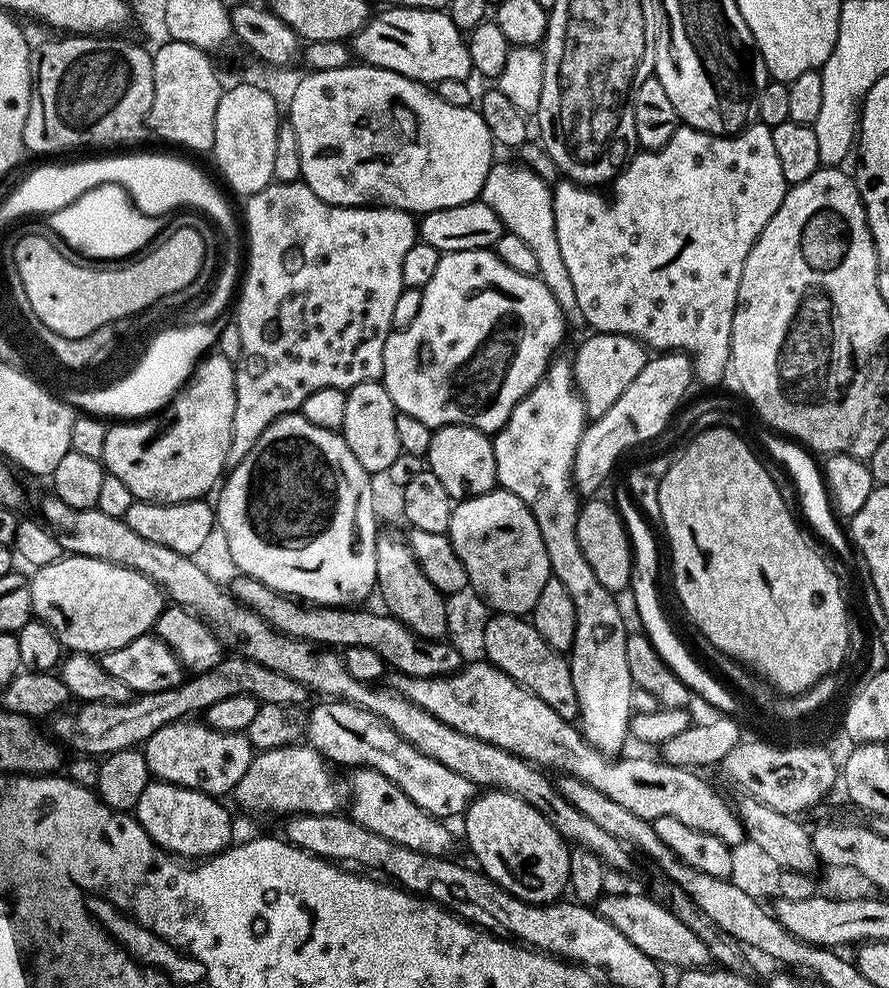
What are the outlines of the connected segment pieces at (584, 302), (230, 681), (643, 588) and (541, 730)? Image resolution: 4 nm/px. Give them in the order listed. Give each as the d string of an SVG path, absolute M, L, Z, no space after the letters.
M752 122L743 130L731 136L711 136L709 132L703 132L697 128L681 126L676 129L676 133L670 138L670 142L666 142L666 146L655 150L640 150L635 153L625 164L624 169L616 175L616 179L611 181L610 189L612 193L609 196L603 196L603 191L593 190L591 187L583 184L575 184L570 179L564 178L552 188L552 205L554 206L554 231L558 233L558 247L562 249L562 258L566 262L566 271L570 274L570 282L574 285L574 294L578 298L578 310L582 310L584 315L584 324L592 327L593 333L609 332L610 334L622 334L623 336L632 336L635 340L639 340L645 349L661 352L685 352L692 359L692 370L697 381L700 380L704 384L716 384L730 368L732 359L732 323L734 322L734 310L738 302L738 282L742 282L742 266L746 266L746 258L750 254L750 250L754 246L756 239L762 234L762 230L766 226L766 222L770 222L770 218L774 218L774 214L778 210L778 206L782 206L784 196L789 190L789 184L782 178L782 166L778 163L778 154L774 151L774 138L772 137L772 129L767 128L765 124Z
M228 654L218 666L189 675L178 686L170 686L170 690L136 694L130 702L80 702L75 705L77 708L61 710L51 717L50 732L65 749L73 748L73 753L103 758L109 752L139 749L154 730L162 730L162 726L173 724L175 720L203 714L210 706L232 698L234 694L252 696L261 704L277 703L282 707L300 708L309 703L310 690L302 686L302 682L294 682L294 678L278 674L278 670L270 670L270 666L262 666L239 654Z
M624 494L621 495L620 504L618 503L618 511L624 519L624 526L628 529L628 535L634 549L634 571L632 573L632 583L630 585L634 598L638 602L638 614L640 615L640 628L645 636L650 638L650 642L654 646L654 650L658 650L658 654L662 654L662 658L666 662L666 666L670 666L670 670L674 670L674 674L678 674L678 678L682 678L682 682L686 682L686 686L697 697L700 696L712 708L717 708L717 713L735 717L736 711L742 705L741 697L737 696L732 689L728 688L720 680L716 680L703 668L696 659L690 654L690 650L686 650L686 646L680 640L680 636L674 630L673 621L668 621L668 616L664 613L664 608L660 605L660 596L656 593L656 580L652 575L656 572L656 544L652 541L652 532L649 521L645 519L636 503L632 501L632 497Z
M465 663L457 672L445 676L414 678L396 674L393 677L391 688L414 702L414 706L422 706L426 714L434 714L438 722L446 722L446 726L454 726L454 730L462 730L462 734L482 738L482 742L513 752L541 769L578 778L594 786L594 790L602 790L606 798L618 802L618 806L630 810L630 814L638 814L638 818L653 822L658 818L678 818L682 826L710 834L723 844L745 843L739 811L733 805L731 808L723 794L715 792L700 777L703 775L699 771L665 764L660 758L643 760L640 756L613 758L602 755L586 742L573 721L562 718L562 714L554 714L542 698L490 663Z

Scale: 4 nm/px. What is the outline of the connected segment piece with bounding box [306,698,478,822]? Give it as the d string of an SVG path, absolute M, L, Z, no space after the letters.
M328 698L320 703L324 704L314 705L315 703L313 703L311 705L312 712L307 713L306 740L311 747L317 748L325 761L331 762L333 765L335 765L334 763L352 764L351 766L356 768L373 768L386 774L386 778L390 778L390 782L398 785L402 794L406 794L406 798L410 798L410 802L414 802L414 806L422 806L422 810L426 810L426 814L437 816L438 819L445 822L451 821L451 816L463 817L464 813L468 811L469 804L478 795L477 785L472 784L470 778L462 778L462 774L454 774L454 770L449 770L447 766L434 762L434 758L426 758L426 754L422 754L422 750L414 750L414 746L410 746L410 742L406 742L406 738L402 738L402 734L398 734L398 730L394 730L386 721L378 718L378 714L335 698Z

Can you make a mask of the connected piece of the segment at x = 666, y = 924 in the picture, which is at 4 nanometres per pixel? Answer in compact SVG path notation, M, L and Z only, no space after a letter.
M638 892L607 893L598 899L596 909L600 916L621 930L638 950L662 966L668 964L676 966L678 970L687 970L692 967L705 967L711 963L708 948L688 929L685 919L676 918L655 897L650 898Z

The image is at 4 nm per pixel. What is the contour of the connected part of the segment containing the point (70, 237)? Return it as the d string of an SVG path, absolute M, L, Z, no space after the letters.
M118 184L98 185L90 189L64 209L53 212L46 222L73 248L73 253L93 256L96 262L120 262L143 253L158 227L158 222L140 210L123 186Z

